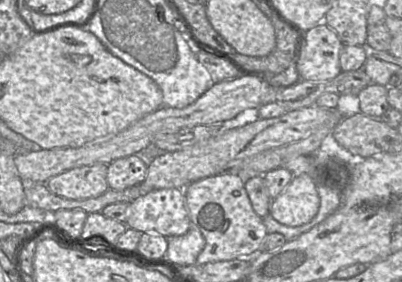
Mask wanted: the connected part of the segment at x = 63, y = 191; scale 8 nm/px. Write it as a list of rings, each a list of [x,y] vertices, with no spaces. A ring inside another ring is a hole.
[[[98,163],[67,170],[50,178],[45,184],[50,192],[66,199],[89,199],[108,189],[108,164]]]

